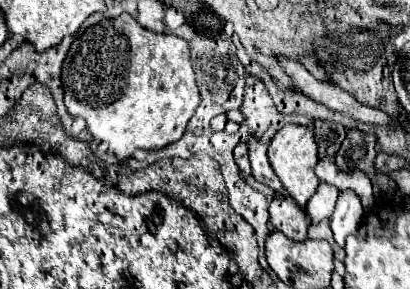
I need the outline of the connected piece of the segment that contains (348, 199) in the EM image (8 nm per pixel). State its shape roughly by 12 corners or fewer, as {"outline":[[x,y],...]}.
{"outline":[[342,190],[330,218],[338,246],[358,230],[364,208],[358,194]]}

